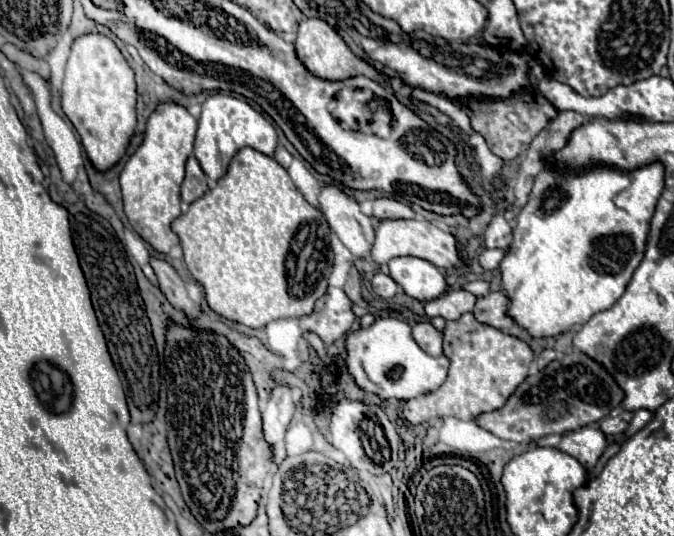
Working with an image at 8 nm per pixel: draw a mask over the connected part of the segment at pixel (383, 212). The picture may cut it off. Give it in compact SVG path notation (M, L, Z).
M376 199L374 201L374 219L384 221L384 219L414 219L414 211L394 199Z

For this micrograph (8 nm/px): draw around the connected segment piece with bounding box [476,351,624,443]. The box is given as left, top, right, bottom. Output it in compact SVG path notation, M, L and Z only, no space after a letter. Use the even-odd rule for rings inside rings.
M572 351L562 359L554 359L536 375L530 375L502 409L484 413L476 421L500 439L524 443L534 437L566 433L600 421L610 415L610 409L618 409L622 401L624 391L616 379L610 377L604 365L582 351Z

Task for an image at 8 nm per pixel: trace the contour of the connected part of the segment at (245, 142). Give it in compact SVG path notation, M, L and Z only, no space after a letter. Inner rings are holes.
M210 95L204 103L202 103L202 115L198 119L198 133L196 133L196 141L194 141L194 155L202 167L202 171L218 181L226 175L230 161L234 159L234 155L244 149L244 147L252 147L268 157L274 157L278 145L278 133L276 129L262 117L262 113L254 111L246 101L238 99L238 97L230 97L230 95Z

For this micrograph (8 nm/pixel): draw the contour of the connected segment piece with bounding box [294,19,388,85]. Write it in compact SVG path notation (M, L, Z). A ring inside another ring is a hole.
M304 19L300 23L300 29L298 29L298 37L296 37L296 53L298 53L298 59L306 65L306 69L310 73L314 73L316 77L320 79L326 79L326 81L342 81L342 79L348 79L348 77L356 77L356 75L364 75L380 85L388 85L380 71L376 71L372 65L368 65L366 61L358 59L350 49L348 45L344 43L344 39L332 29L328 27L328 23L324 23L322 19Z

